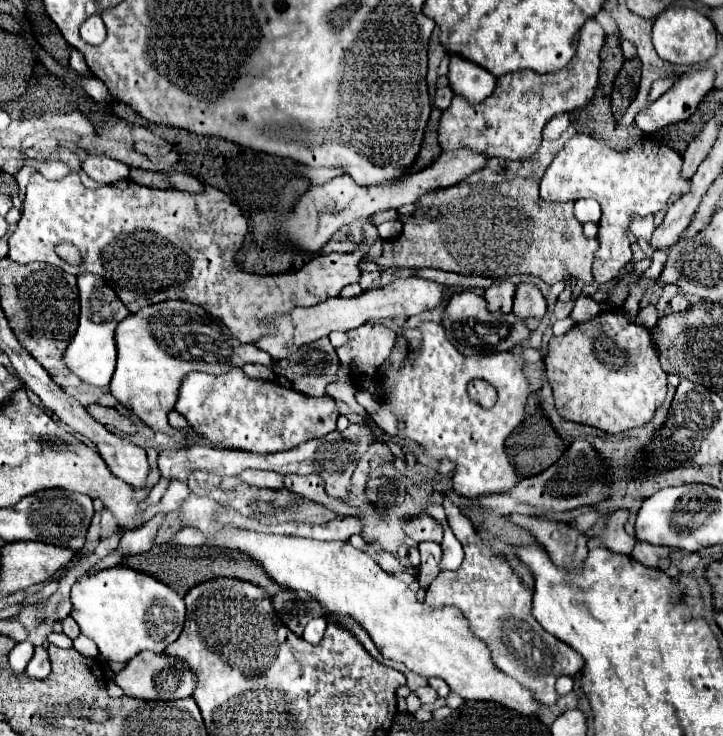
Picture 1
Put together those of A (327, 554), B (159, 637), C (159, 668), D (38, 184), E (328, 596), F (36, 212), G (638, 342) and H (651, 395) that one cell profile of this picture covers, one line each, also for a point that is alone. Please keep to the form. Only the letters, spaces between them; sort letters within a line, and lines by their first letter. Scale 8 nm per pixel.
A E
B
C
D F
G H

